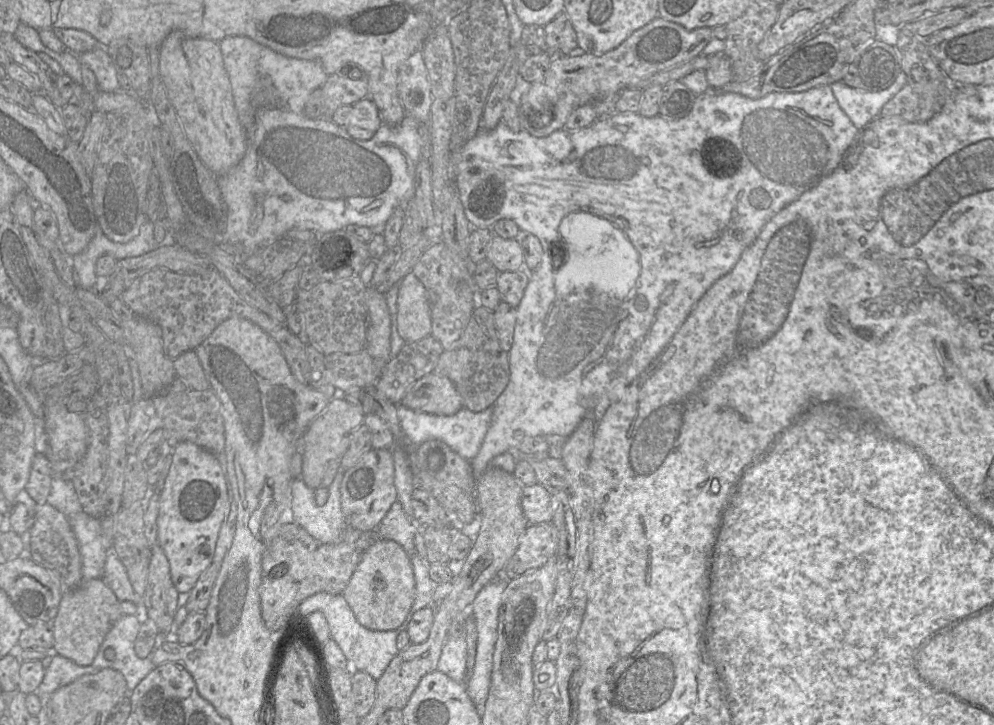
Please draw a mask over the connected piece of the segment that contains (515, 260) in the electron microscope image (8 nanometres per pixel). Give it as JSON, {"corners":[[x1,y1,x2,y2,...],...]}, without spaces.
{"corners":[[494,235,486,259,499,272,524,270,523,249,516,239,505,239]]}

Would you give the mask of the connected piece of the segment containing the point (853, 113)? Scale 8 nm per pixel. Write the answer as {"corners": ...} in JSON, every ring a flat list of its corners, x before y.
{"corners":[[901,71,896,80,886,89,866,91,845,84,832,83,831,89,840,107,860,130,880,116,883,106,907,84,907,76]]}

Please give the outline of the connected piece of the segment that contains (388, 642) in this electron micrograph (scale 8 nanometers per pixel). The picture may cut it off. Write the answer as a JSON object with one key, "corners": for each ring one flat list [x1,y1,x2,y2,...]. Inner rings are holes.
{"corners":[[325,592,314,594,303,600,298,609,301,619,307,619,307,616,315,611,323,613,329,626,331,639,339,645,350,662,351,668,367,672,376,680,381,677,391,660,399,652,397,636,401,631,375,631,362,626,342,594]]}

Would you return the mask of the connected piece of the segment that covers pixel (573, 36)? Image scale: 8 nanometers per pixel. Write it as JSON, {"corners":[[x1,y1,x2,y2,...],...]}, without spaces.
{"corners":[[563,11,544,26,548,51,561,55,586,54,578,46,577,33,570,17]]}

